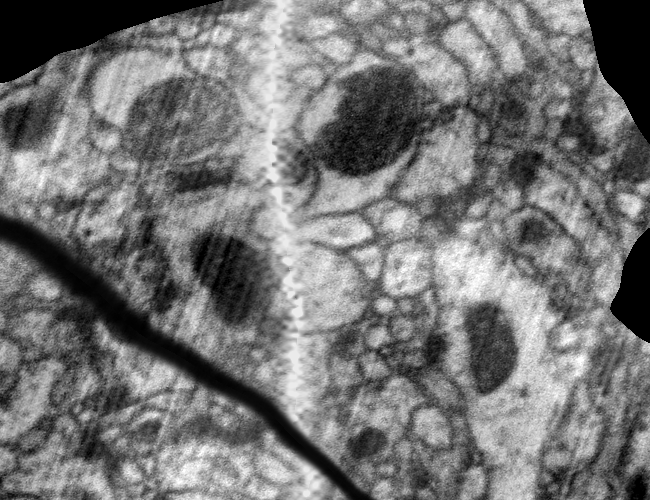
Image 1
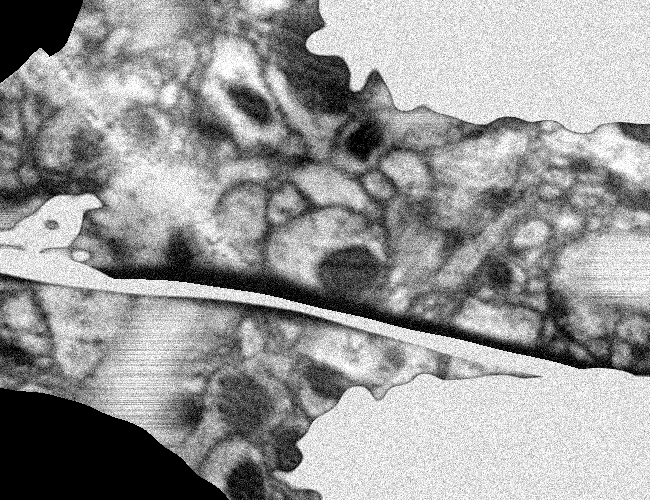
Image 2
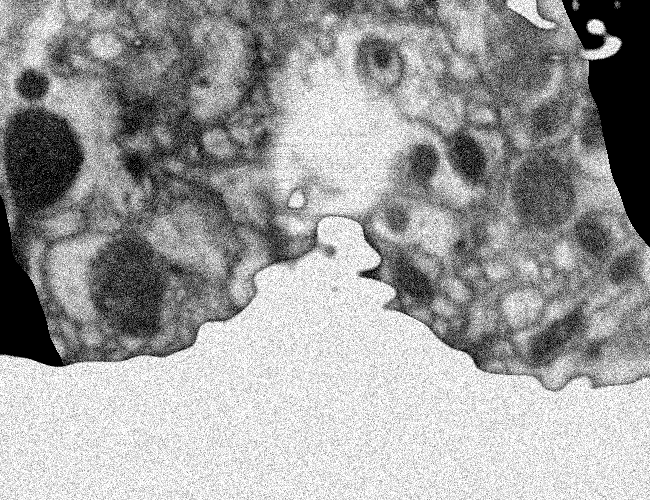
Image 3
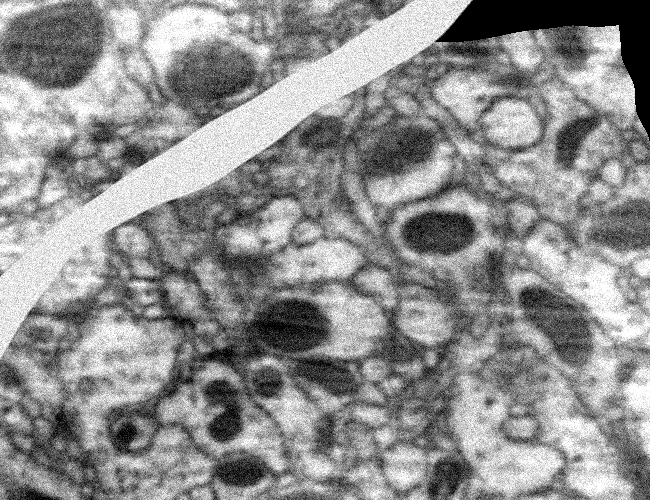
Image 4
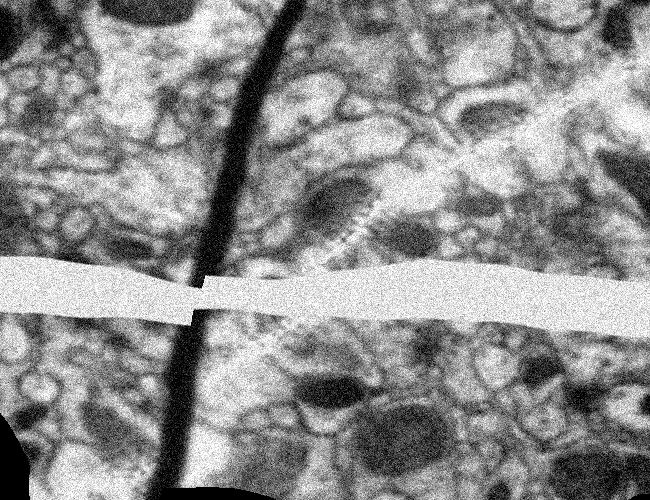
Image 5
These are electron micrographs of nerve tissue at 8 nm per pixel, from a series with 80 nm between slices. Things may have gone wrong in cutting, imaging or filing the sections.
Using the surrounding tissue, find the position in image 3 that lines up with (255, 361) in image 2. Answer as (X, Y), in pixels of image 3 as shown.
(509, 216)

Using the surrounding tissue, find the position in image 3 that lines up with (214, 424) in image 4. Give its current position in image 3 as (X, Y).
(415, 150)

